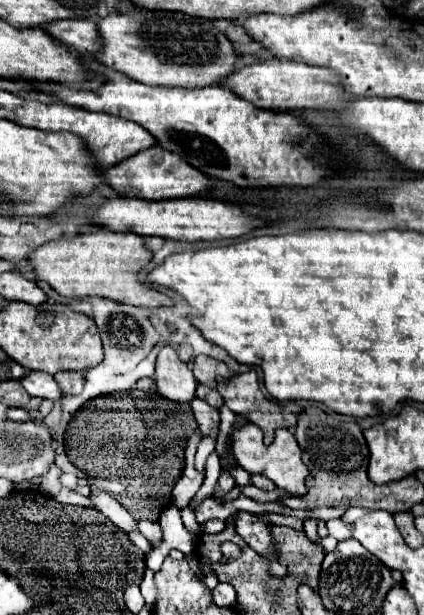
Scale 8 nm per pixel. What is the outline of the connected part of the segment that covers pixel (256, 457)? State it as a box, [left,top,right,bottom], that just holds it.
[231,423,309,495]

